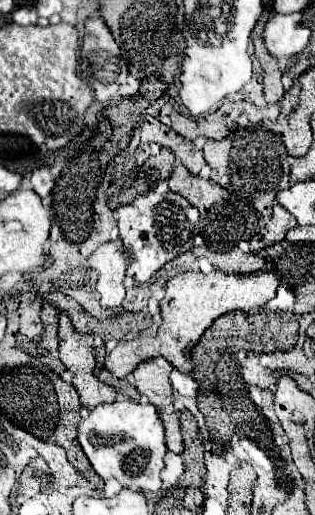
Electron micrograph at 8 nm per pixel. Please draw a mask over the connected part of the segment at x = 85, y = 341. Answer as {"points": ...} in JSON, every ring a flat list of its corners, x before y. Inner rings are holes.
{"points":[[59,313,59,359,73,375,73,387,81,397,81,407,95,409,101,403,113,403,117,393,93,375,93,335,77,333,67,313]]}

